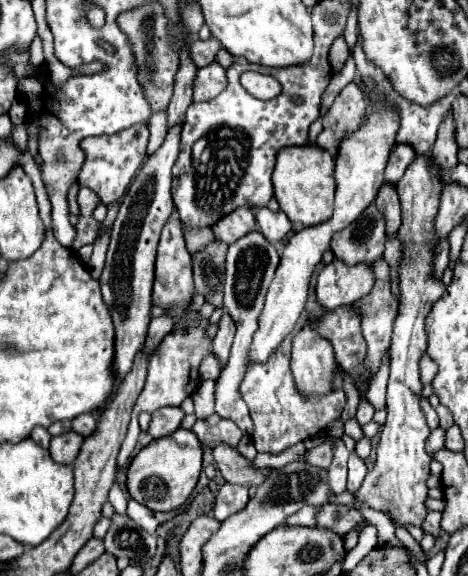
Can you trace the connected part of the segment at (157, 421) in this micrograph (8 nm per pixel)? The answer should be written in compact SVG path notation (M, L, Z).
M166 406L160 408L152 414L152 422L148 428L148 434L152 434L154 438L164 438L172 432L176 432L180 428L180 422L184 418L184 412L180 406Z

